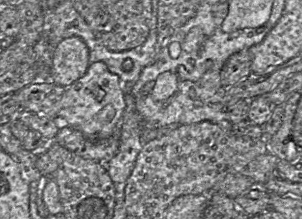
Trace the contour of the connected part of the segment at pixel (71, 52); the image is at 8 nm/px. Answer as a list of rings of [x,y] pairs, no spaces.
[[[78,36],[64,38],[53,51],[52,83],[69,87],[85,75],[89,65],[89,49],[83,39]]]

